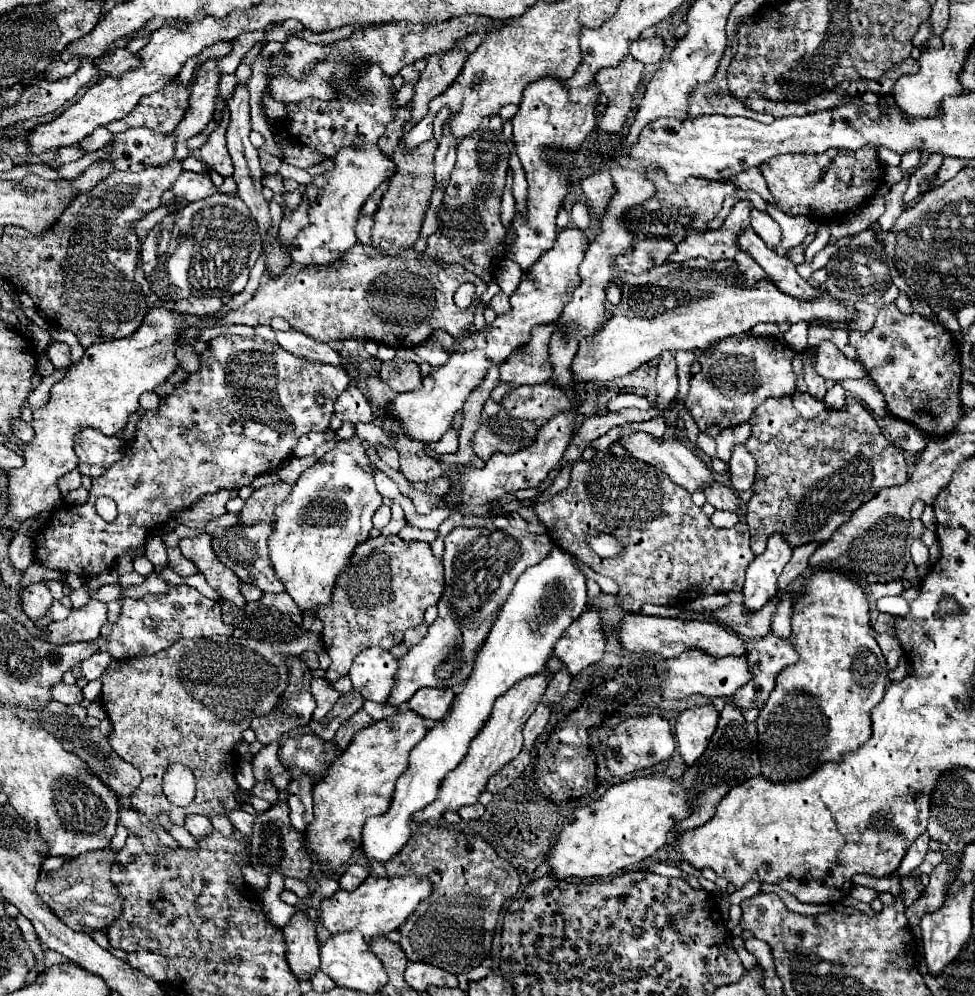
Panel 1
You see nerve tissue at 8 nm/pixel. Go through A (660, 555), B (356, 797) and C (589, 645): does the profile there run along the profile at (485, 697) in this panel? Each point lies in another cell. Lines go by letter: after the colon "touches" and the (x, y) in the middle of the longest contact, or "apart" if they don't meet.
A: touches (565, 551)
B: touches (394, 785)
C: touches (566, 629)

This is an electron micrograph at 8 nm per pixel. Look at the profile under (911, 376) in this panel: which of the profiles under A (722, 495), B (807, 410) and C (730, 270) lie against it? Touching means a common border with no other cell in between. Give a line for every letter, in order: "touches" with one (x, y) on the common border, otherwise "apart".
A: apart
B: apart
C: touches (837, 320)

